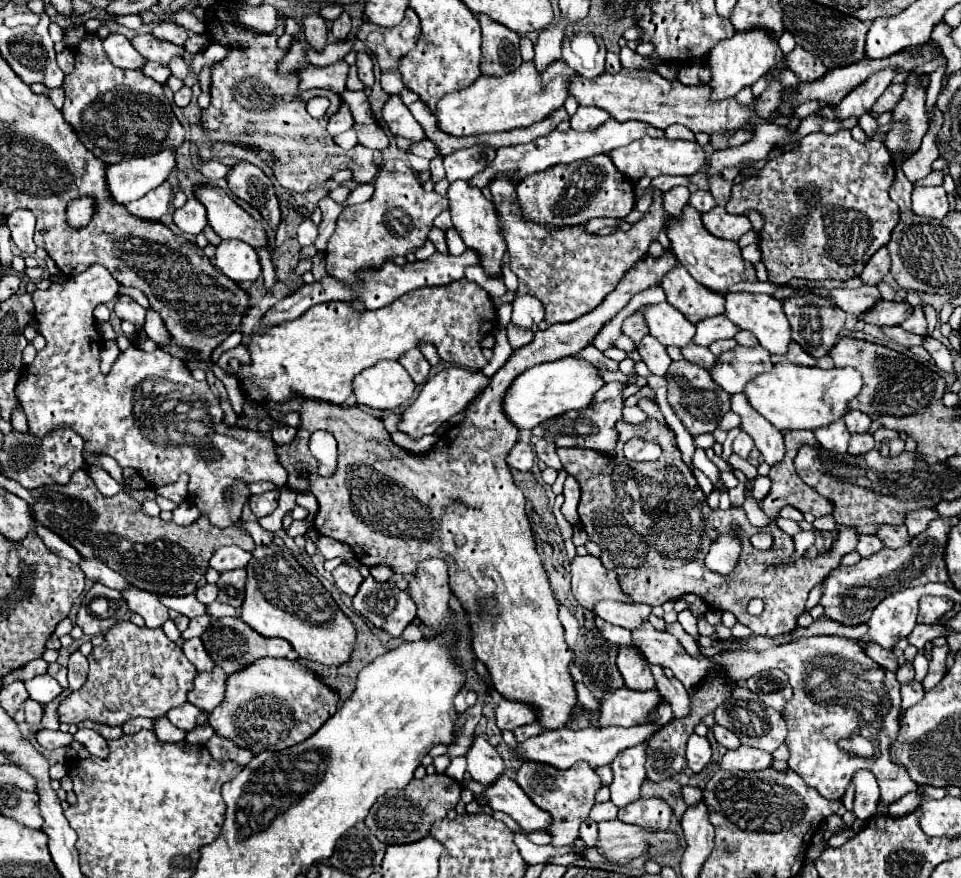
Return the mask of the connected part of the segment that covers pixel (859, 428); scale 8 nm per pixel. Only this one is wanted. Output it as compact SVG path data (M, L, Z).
M849 410L845 414L845 424L849 428L851 434L863 434L863 432L871 432L871 418L859 410Z

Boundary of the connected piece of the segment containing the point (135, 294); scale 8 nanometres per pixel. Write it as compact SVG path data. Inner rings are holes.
M121 286L119 288L119 294L121 296L131 296L135 302L139 302L143 308L149 308L149 300L147 300L147 296L143 294L143 292L139 292L139 290L135 290L135 288L125 288L125 286Z

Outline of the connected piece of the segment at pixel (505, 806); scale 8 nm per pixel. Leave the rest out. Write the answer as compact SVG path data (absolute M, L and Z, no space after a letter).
M507 774L499 776L491 788L483 788L483 784L475 784L475 780L465 780L463 788L471 790L475 798L485 798L493 810L509 814L525 830L545 830L551 820L545 810L527 800L527 794Z

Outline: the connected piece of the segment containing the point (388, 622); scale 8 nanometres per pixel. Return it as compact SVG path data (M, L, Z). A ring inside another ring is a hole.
M373 576L365 578L359 586L359 592L353 596L353 608L391 636L401 636L405 626L415 618L411 596L389 582L381 584L373 580Z

